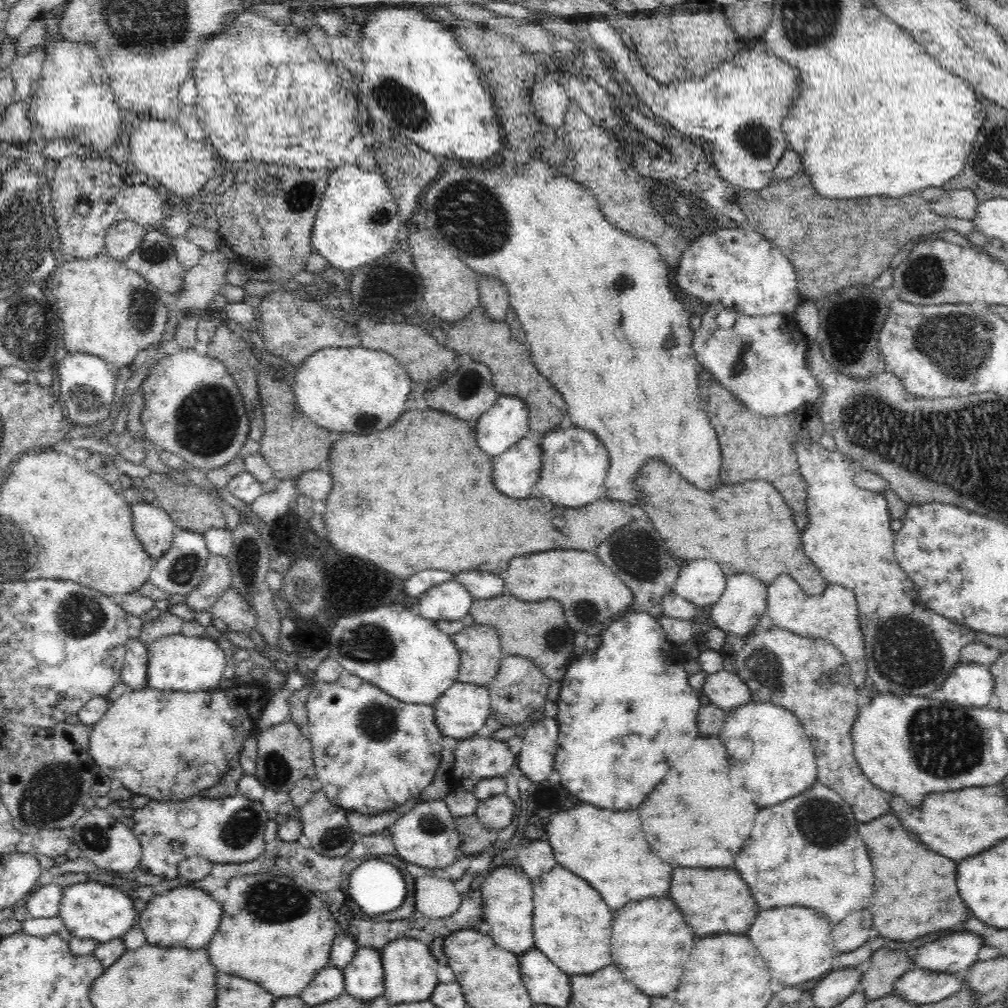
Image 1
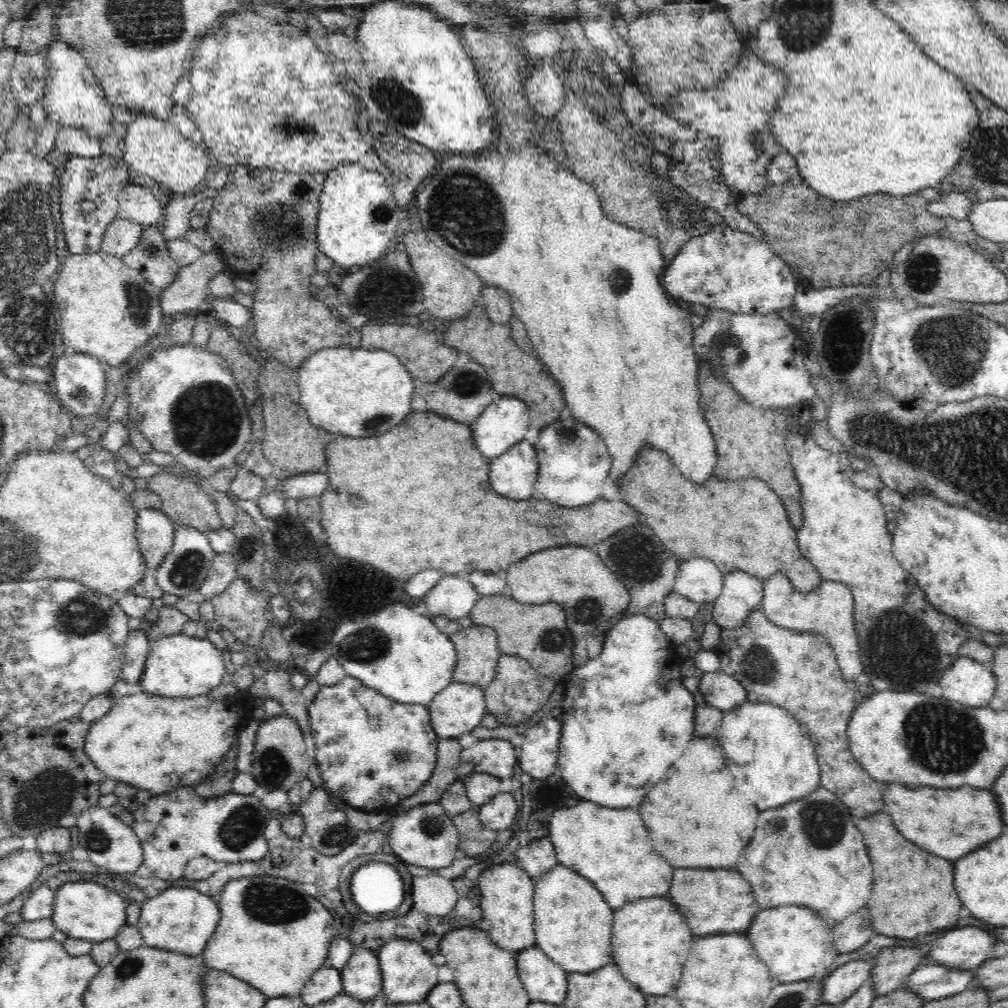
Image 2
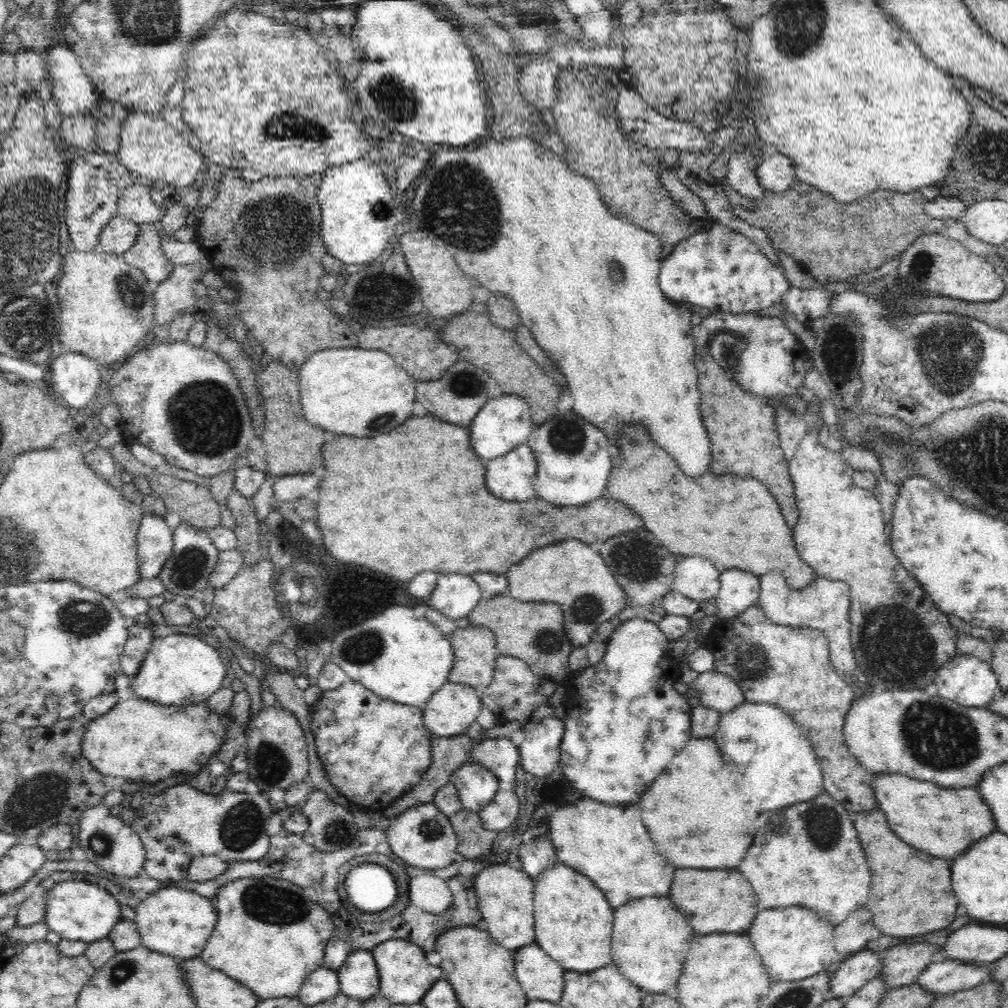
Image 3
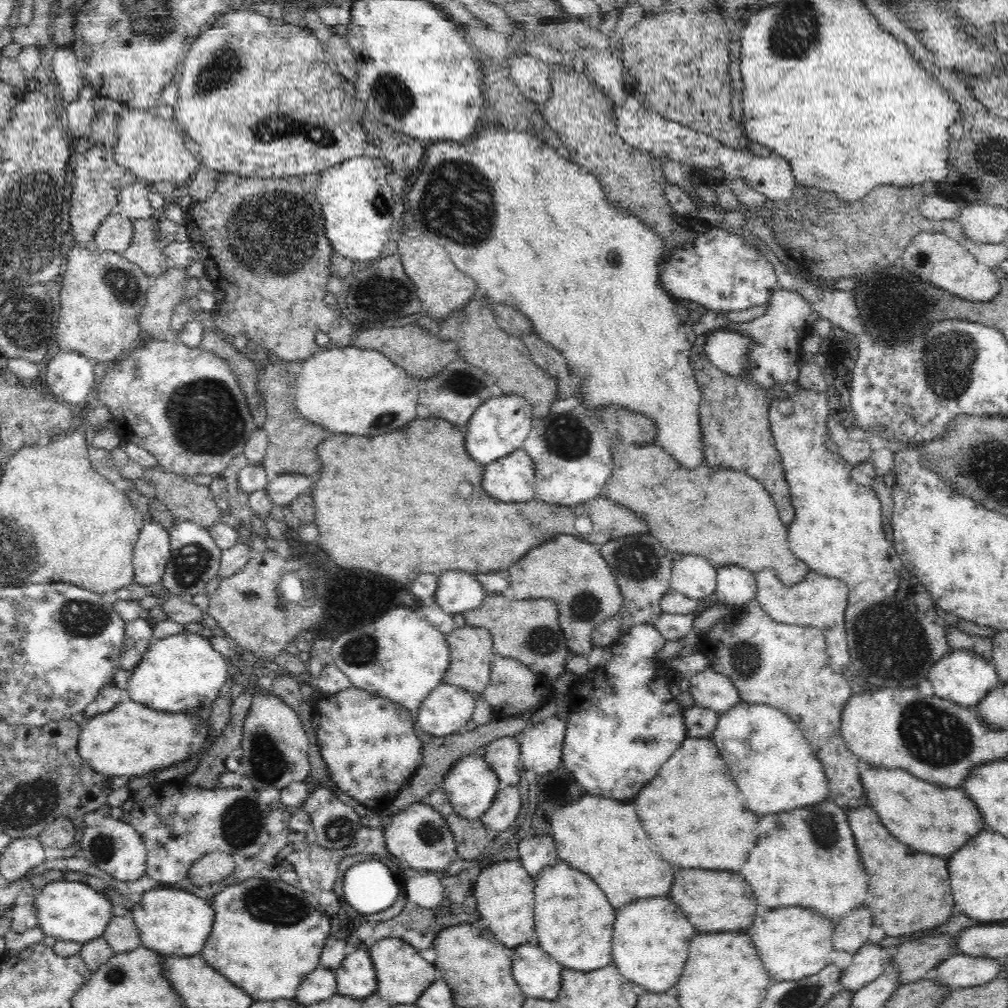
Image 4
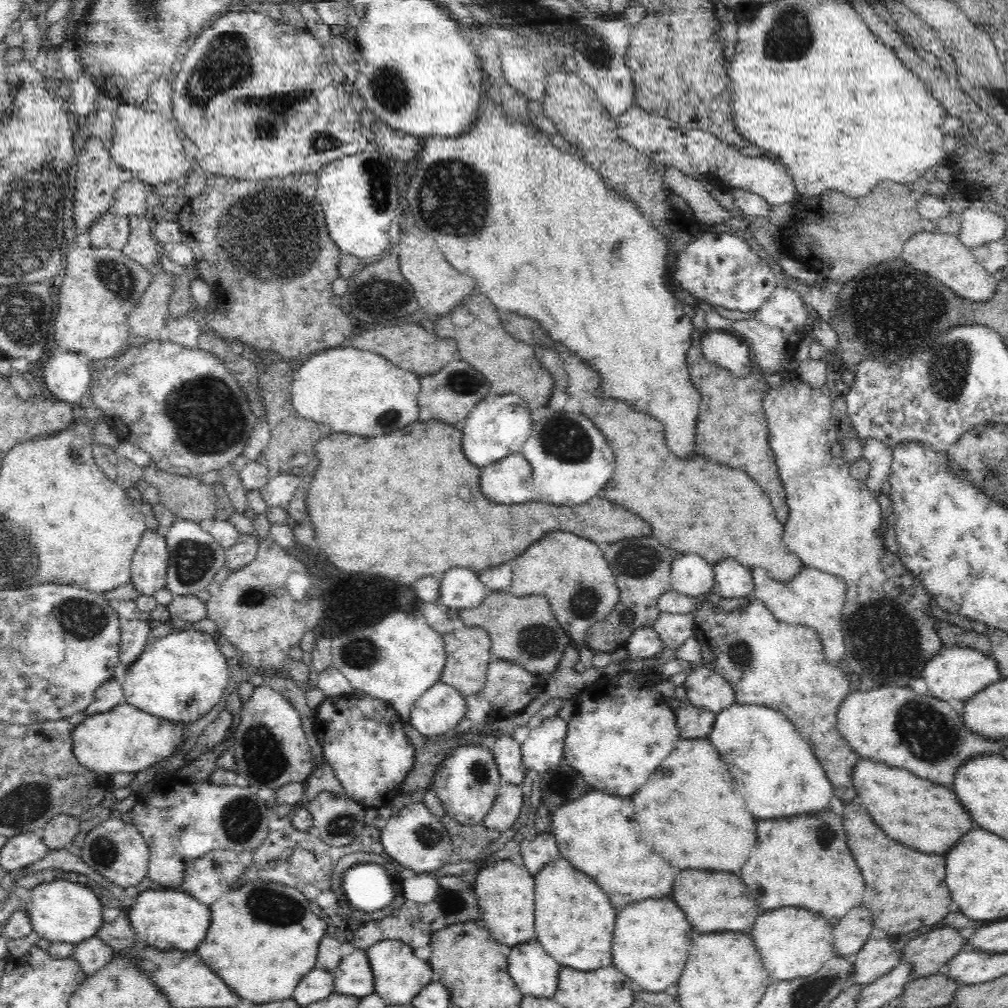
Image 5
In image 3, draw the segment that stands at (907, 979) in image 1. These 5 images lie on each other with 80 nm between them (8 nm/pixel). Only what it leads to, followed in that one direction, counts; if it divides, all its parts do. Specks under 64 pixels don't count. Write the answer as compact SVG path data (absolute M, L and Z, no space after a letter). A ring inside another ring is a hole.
M947 958L942 962L930 962L928 968L918 976L916 983L936 996L949 995L953 992L968 990L980 986L990 977L991 966L976 963L964 963L962 960Z

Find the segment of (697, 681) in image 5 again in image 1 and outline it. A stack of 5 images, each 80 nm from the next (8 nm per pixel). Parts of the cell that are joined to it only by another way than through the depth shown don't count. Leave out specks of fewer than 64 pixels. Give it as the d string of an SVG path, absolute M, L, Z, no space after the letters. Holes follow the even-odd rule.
M724 670L708 674L702 690L710 703L722 707L725 711L751 701L749 686L744 684L737 674Z

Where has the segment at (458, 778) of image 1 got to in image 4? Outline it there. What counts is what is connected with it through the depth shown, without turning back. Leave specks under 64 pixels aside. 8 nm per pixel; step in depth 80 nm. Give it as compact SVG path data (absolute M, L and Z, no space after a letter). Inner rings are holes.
M503 736L486 744L481 751L486 763L498 775L500 788L518 786L522 772L520 742L513 736Z

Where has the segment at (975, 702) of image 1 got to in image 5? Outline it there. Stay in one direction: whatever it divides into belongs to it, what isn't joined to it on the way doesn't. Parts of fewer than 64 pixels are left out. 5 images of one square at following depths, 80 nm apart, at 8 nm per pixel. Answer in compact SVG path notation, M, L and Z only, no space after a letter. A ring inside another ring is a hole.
M962 645L943 646L942 650L927 663L922 670L922 679L927 684L928 692L933 697L954 702L954 704L965 702L985 686L1003 679L996 661L991 656L978 652L978 649L966 648Z

